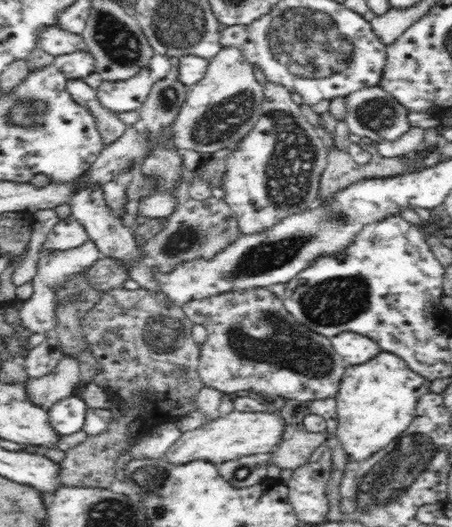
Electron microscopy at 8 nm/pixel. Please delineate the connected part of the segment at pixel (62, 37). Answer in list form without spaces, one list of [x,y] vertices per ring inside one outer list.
[[[57,25],[44,27],[39,42],[39,47],[54,57],[86,50],[86,43],[81,35],[69,33]]]

